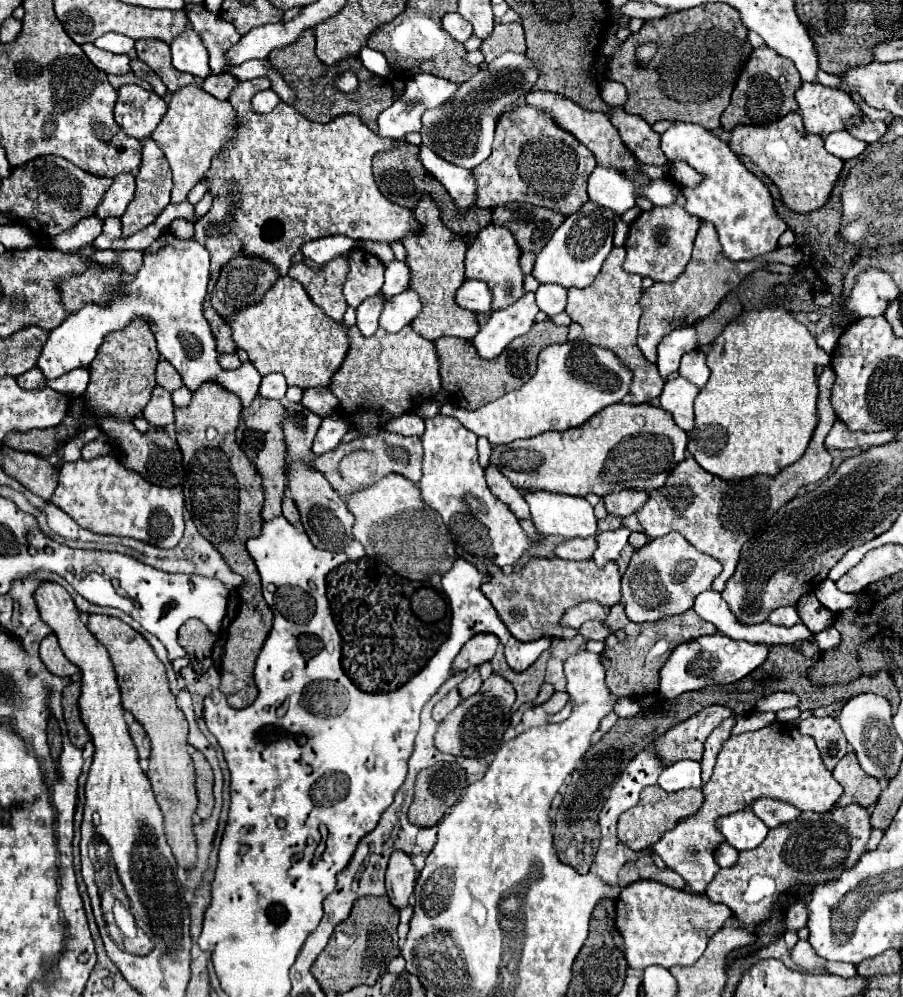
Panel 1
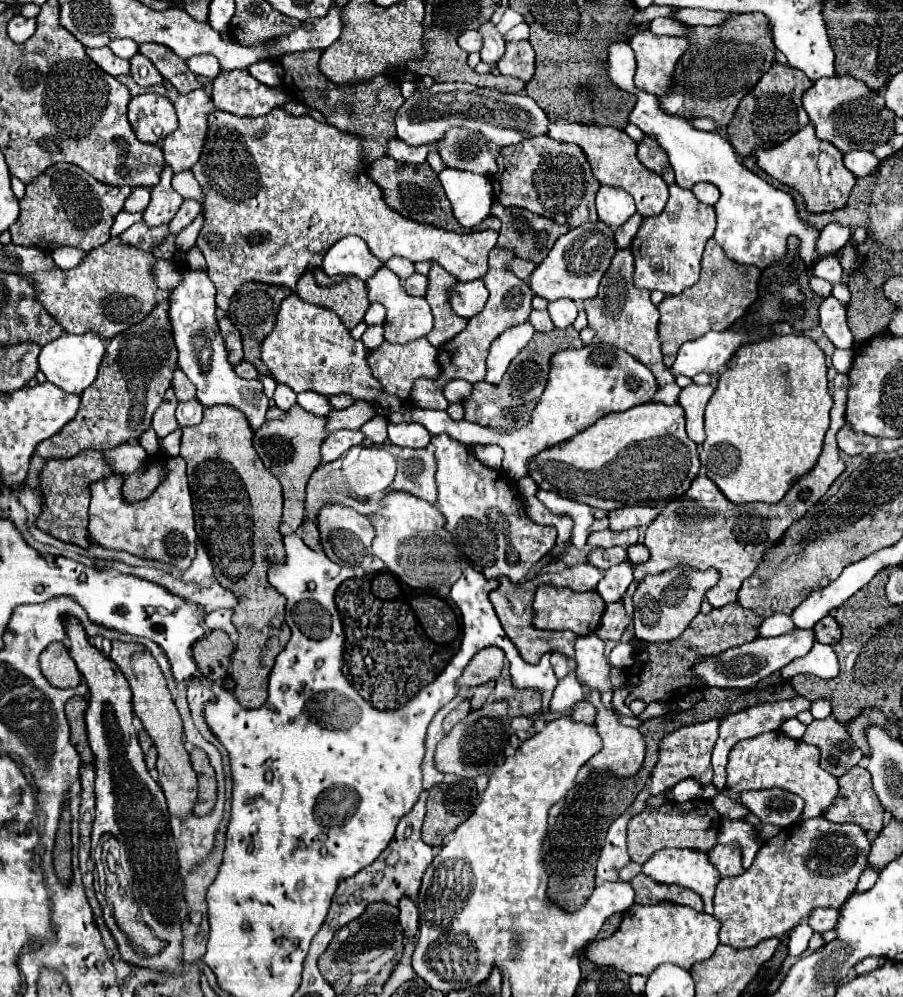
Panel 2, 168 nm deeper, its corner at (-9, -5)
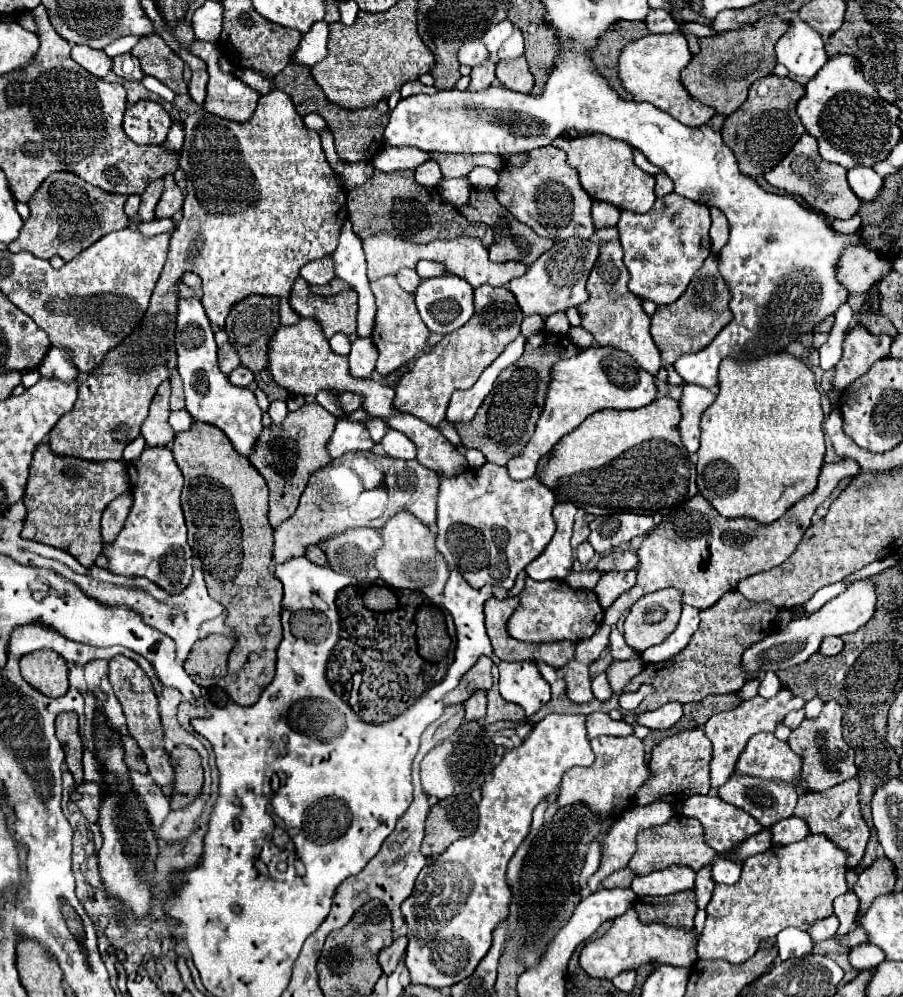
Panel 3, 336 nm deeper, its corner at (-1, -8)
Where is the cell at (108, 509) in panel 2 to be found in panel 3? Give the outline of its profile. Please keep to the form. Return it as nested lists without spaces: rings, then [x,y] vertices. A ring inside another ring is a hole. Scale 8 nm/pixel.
[[[155,446],[155,448],[145,448],[137,460],[126,463],[130,480],[138,480],[139,486],[133,488],[133,506],[125,520],[123,530],[117,534],[113,544],[103,546],[103,556],[107,558],[107,570],[113,574],[125,574],[125,576],[147,576],[155,584],[159,584],[167,592],[179,592],[183,590],[193,574],[193,552],[187,542],[187,528],[183,520],[183,510],[179,502],[181,486],[183,486],[183,476],[181,470],[177,468],[171,450],[167,446]]]

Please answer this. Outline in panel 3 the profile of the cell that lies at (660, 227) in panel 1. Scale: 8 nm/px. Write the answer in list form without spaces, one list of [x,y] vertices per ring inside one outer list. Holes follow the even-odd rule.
[[[675,192],[657,198],[653,208],[645,214],[623,210],[617,228],[625,252],[625,266],[631,274],[629,290],[655,304],[675,302],[711,252],[711,216],[707,206]]]

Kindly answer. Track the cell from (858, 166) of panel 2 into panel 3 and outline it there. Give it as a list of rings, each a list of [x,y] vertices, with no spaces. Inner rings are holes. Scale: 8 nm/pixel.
[[[855,166],[847,172],[847,180],[851,190],[861,198],[861,200],[873,200],[877,192],[883,186],[883,178],[867,166]]]

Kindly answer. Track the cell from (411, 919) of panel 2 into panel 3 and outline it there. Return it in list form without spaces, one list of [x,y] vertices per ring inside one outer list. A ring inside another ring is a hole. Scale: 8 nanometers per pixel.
[[[399,936],[393,940],[393,944],[389,948],[383,948],[379,954],[379,964],[383,968],[385,974],[391,974],[399,962],[399,958],[405,954],[407,950],[407,936]]]

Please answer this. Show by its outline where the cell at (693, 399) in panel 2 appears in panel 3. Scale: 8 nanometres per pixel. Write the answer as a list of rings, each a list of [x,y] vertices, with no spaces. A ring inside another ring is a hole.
[[[683,384],[683,394],[679,400],[681,408],[681,422],[679,422],[679,434],[683,440],[683,446],[689,452],[697,452],[699,448],[699,418],[703,410],[713,404],[715,394],[707,388],[695,386],[695,384]]]

